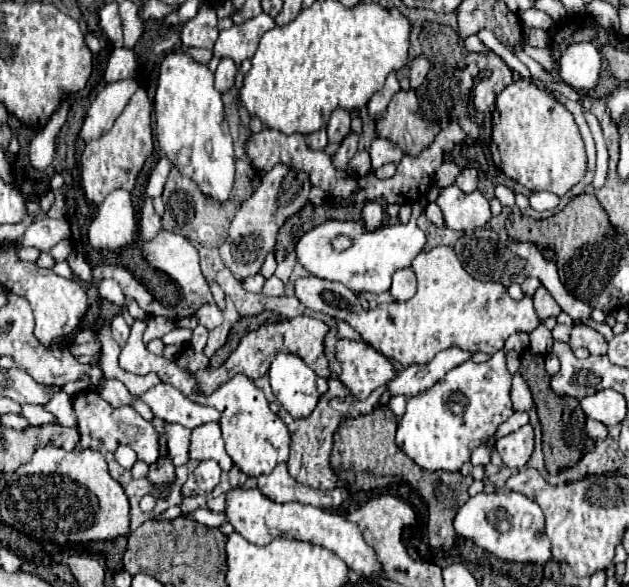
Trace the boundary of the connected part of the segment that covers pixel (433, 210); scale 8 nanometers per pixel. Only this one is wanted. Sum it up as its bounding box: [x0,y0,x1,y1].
[425,202,443,228]

